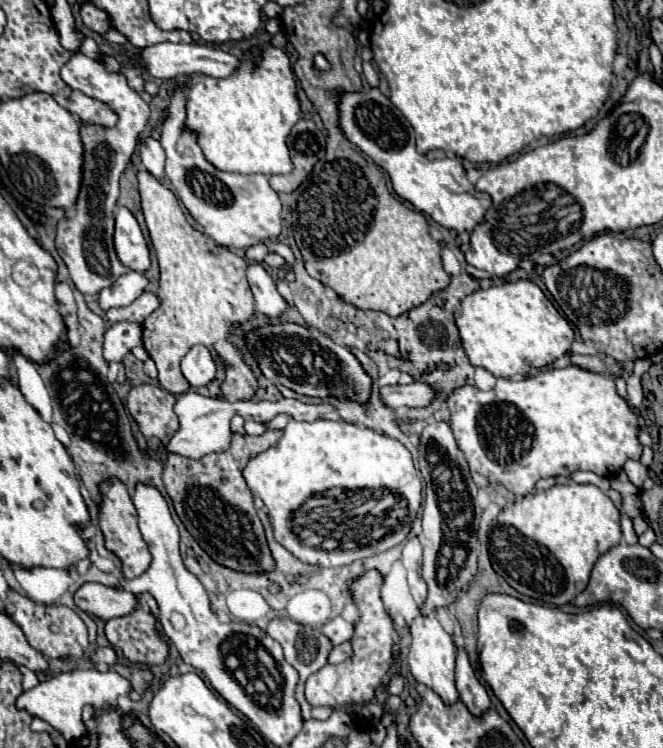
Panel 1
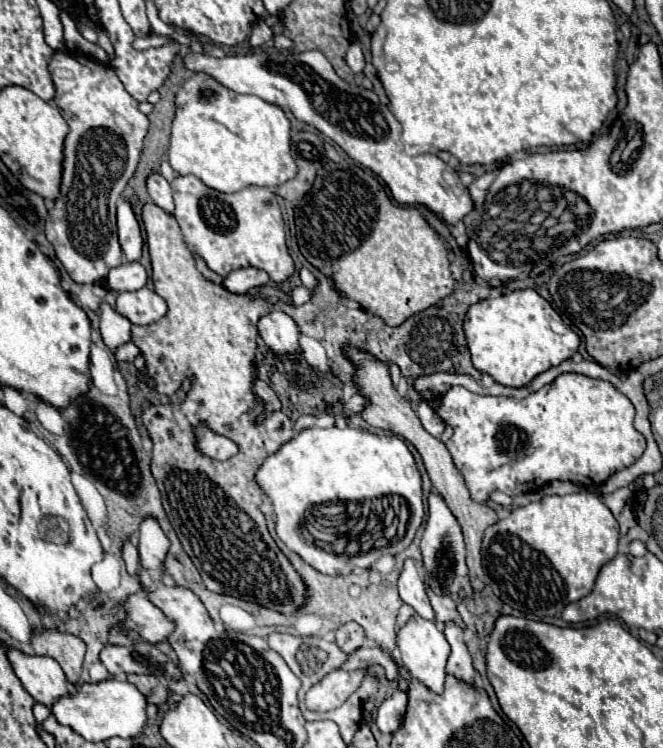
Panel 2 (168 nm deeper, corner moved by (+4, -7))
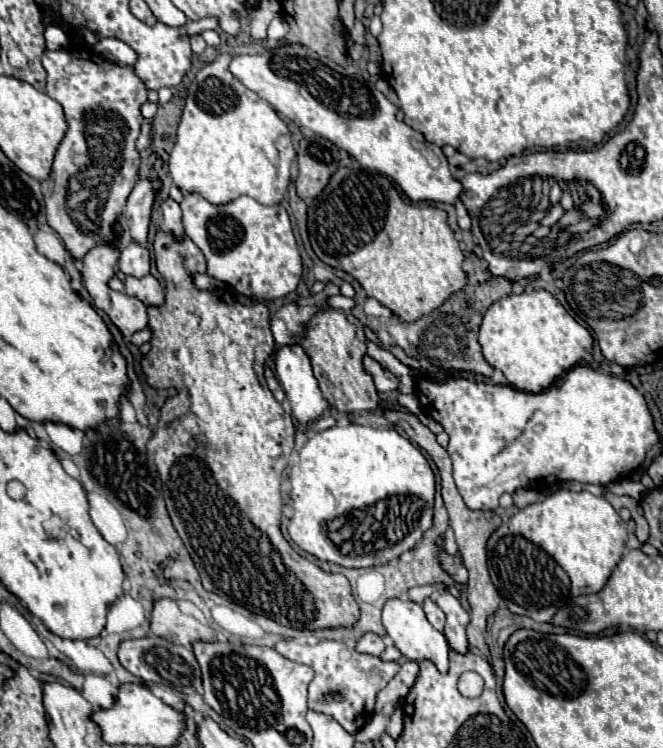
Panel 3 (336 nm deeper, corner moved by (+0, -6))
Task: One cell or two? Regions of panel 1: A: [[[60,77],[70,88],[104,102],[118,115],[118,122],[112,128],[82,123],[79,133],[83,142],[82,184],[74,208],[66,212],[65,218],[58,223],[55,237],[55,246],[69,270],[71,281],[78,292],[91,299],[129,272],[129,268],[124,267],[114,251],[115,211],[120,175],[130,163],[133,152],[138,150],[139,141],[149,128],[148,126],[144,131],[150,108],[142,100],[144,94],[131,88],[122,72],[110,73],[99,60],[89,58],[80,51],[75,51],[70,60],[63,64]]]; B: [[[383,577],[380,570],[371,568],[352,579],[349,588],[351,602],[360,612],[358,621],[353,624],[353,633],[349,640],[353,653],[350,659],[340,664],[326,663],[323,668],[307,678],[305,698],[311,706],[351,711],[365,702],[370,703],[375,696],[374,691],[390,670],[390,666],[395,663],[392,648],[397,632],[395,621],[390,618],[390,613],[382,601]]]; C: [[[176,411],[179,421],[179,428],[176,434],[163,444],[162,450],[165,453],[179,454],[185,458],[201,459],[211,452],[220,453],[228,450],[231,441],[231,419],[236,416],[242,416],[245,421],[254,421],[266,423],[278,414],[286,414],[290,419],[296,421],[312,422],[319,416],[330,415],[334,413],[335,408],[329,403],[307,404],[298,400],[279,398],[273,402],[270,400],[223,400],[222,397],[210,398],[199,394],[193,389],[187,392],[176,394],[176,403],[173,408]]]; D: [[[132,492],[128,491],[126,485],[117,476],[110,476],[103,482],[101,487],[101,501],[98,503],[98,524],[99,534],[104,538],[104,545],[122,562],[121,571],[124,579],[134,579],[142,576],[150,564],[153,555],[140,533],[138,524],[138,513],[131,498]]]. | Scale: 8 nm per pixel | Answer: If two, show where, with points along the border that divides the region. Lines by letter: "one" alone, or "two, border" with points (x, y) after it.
A: one
B: one
C: one
D: one

